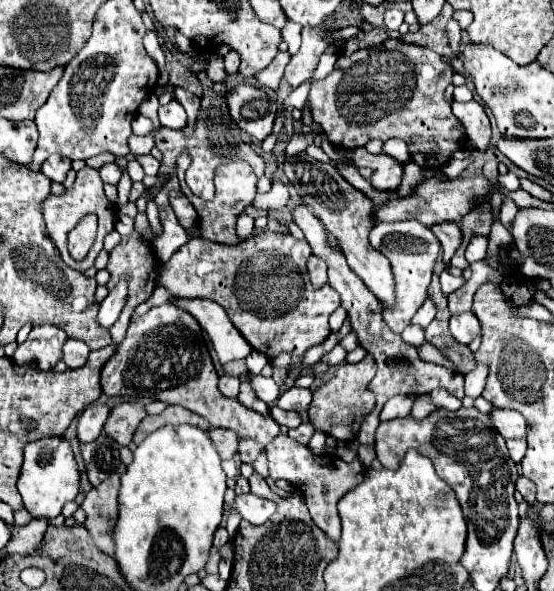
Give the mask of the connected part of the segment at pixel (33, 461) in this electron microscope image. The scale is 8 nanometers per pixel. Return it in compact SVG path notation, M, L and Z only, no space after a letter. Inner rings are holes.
M40 441L30 443L24 451L24 465L18 477L18 491L22 495L24 507L28 509L28 513L34 519L52 519L58 517L62 513L64 503L74 501L78 495L78 487L80 487L80 475L78 475L78 467L72 455L72 449L48 449L46 445L40 449ZM44 453L52 453L52 457L48 457L48 461L40 463L40 457L44 457Z

